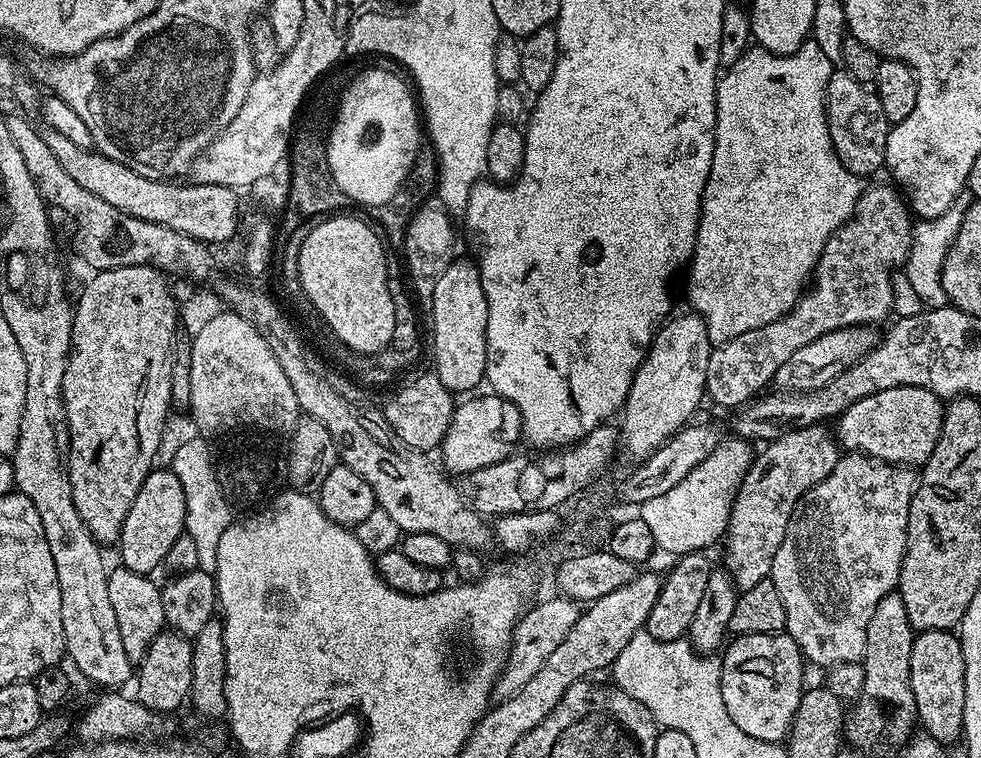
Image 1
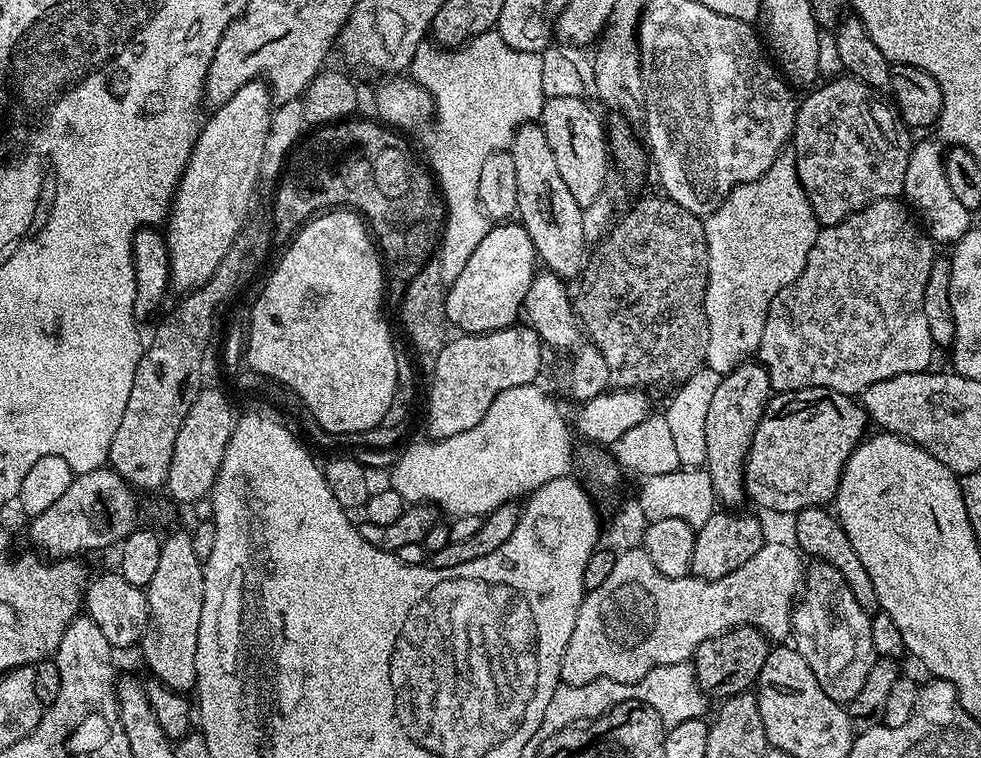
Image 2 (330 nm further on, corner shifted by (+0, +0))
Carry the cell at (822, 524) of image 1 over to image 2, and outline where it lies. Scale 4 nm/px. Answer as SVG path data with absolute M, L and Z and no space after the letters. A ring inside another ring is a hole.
M823 562L807 565L802 595L792 610L790 640L796 652L806 658L810 670L814 670L818 686L822 686L834 702L845 706L858 690L862 690L866 674L870 674L870 666L878 659L869 613L854 602L854 594L850 594L850 586L846 586L842 574L838 574L832 564Z

